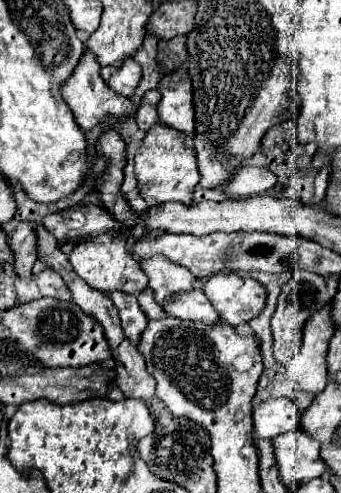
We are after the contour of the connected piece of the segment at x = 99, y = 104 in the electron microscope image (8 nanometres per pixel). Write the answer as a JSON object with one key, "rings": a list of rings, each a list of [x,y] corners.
{"rings":[[[89,52],[83,54],[79,66],[77,66],[75,72],[71,74],[71,78],[63,84],[61,94],[63,94],[65,102],[67,102],[69,108],[71,108],[73,116],[75,116],[75,122],[77,122],[77,124],[81,126],[81,130],[85,130],[85,132],[89,132],[89,130],[93,130],[95,126],[99,126],[99,122],[105,120],[107,116],[111,116],[111,118],[117,120],[117,122],[127,122],[127,120],[131,118],[133,110],[135,110],[135,106],[133,106],[133,102],[131,102],[129,98],[123,98],[123,96],[119,96],[119,94],[115,94],[113,90],[107,88],[107,84],[105,84],[103,78],[101,78],[99,64],[95,62],[95,58],[93,58]]]}

